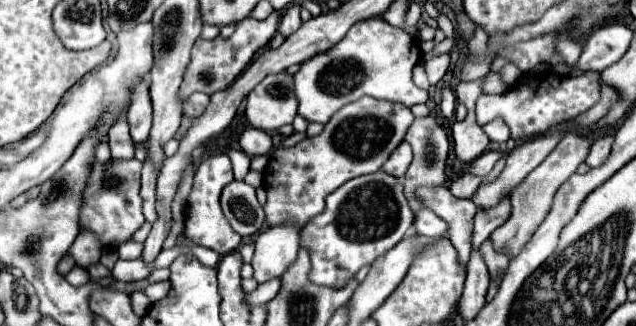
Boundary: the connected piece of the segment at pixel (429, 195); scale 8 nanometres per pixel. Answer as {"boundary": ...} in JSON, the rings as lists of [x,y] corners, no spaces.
{"boundary":[[[448,187],[422,189],[418,197],[422,197],[422,201],[426,201],[428,207],[450,225],[448,239],[452,241],[458,253],[458,263],[466,267],[470,261],[470,255],[474,253],[470,237],[472,237],[472,219],[476,213],[476,205],[470,199],[454,197]]]}

